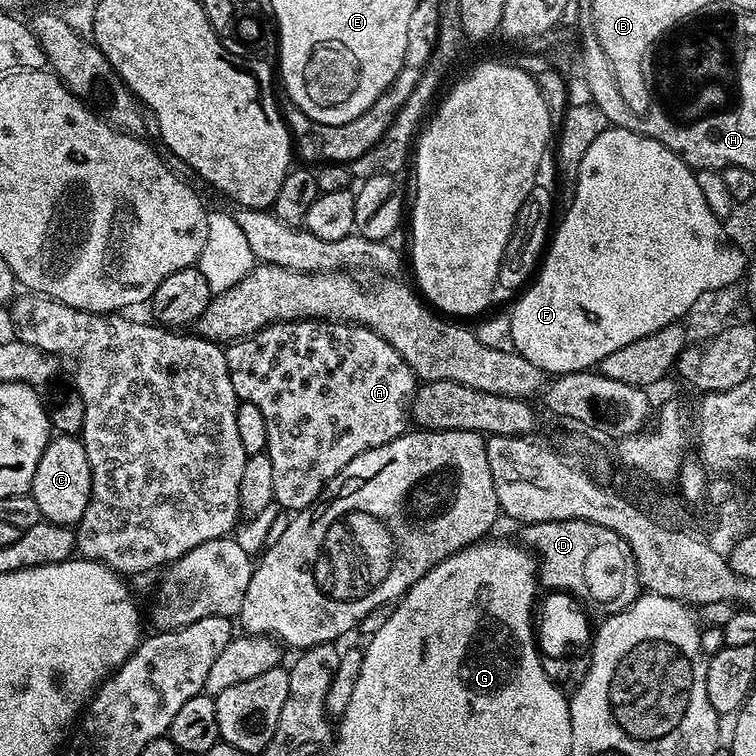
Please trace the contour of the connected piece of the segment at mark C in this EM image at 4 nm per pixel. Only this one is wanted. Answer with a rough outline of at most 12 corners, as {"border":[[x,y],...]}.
{"border":[[49,439],[30,495],[47,523],[79,524],[92,497],[83,439]]}

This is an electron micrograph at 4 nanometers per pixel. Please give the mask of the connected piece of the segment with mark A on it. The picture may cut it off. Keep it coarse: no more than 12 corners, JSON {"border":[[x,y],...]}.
{"border":[[267,325],[224,353],[309,508],[404,435],[418,379],[374,330]]}

